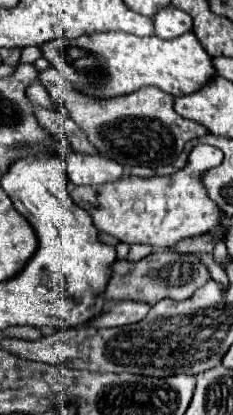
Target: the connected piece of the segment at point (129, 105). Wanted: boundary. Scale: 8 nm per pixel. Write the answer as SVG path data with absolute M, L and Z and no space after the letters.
M54 67L38 71L38 81L48 89L50 97L68 109L72 121L86 131L88 139L96 149L114 159L124 167L142 165L142 167L162 167L170 165L184 149L186 141L194 137L208 135L208 129L196 121L188 121L174 111L174 97L158 91L156 87L142 87L136 93L114 97L114 99L92 99L72 91L72 87L62 79Z

